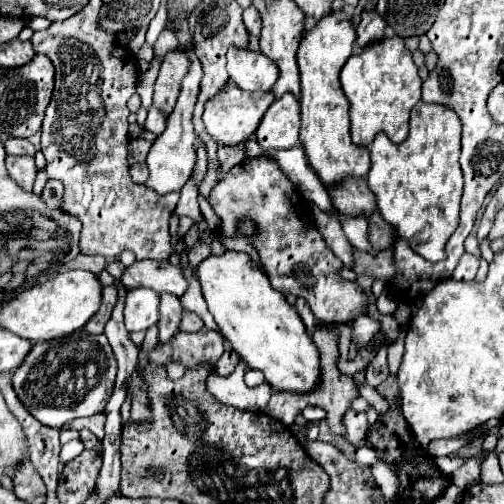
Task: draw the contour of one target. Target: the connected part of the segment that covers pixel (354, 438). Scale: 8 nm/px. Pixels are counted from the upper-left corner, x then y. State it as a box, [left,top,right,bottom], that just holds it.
[344,410,368,446]

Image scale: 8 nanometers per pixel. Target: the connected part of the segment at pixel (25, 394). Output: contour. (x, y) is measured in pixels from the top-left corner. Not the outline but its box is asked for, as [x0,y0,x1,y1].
[12,330,116,428]

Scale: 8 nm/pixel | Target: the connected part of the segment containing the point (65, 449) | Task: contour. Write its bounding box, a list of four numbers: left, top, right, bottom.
[60,440,84,464]

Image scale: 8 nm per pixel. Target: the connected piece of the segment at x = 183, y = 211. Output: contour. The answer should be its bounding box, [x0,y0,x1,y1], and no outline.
[172,182,200,227]

